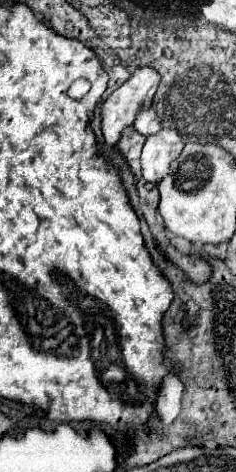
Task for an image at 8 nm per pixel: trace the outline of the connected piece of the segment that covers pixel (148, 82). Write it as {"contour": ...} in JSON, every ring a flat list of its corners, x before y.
{"contour":[[142,66,130,80,126,80,116,92,112,92,102,104,102,134,104,146,114,148,122,136,122,130,134,124,134,118,158,88,160,76,156,70]]}

